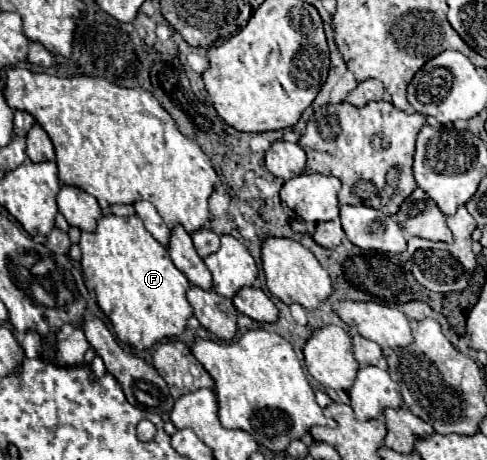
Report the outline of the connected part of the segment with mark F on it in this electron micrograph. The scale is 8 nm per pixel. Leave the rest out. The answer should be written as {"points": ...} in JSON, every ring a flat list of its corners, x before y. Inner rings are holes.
{"points":[[132,214,126,218,102,216,94,232,82,232,82,272,92,280,98,306,108,316,116,336,136,350,144,350,162,338,180,336,192,306,186,300,188,278,174,266,164,244,160,244]]}

